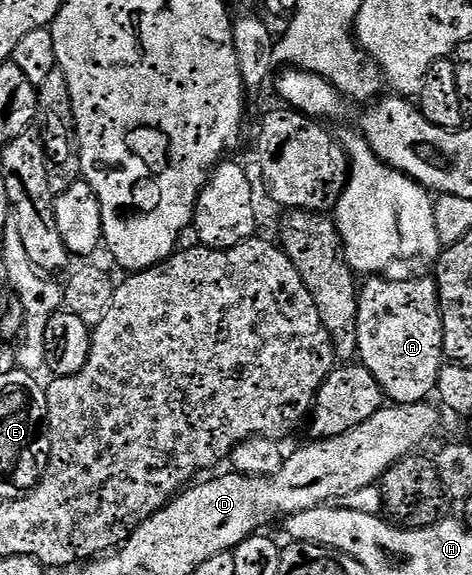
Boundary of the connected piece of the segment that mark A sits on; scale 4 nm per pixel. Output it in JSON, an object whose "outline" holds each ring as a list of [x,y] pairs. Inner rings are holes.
{"outline":[[[379,283],[375,291],[367,287],[358,292],[359,312],[357,313],[357,359],[377,381],[384,396],[392,404],[421,403],[427,394],[435,391],[439,369],[444,366],[443,320],[437,310],[437,292],[427,283]]]}

